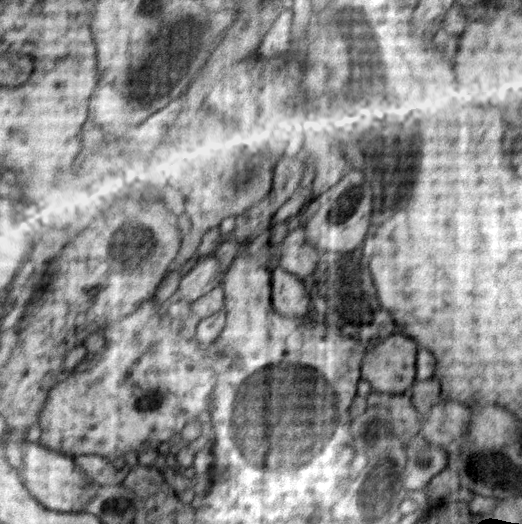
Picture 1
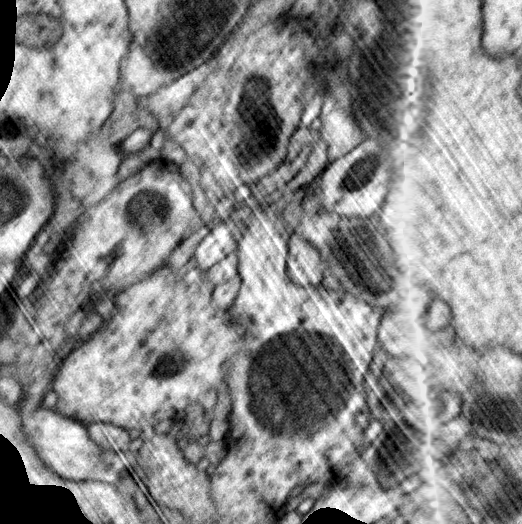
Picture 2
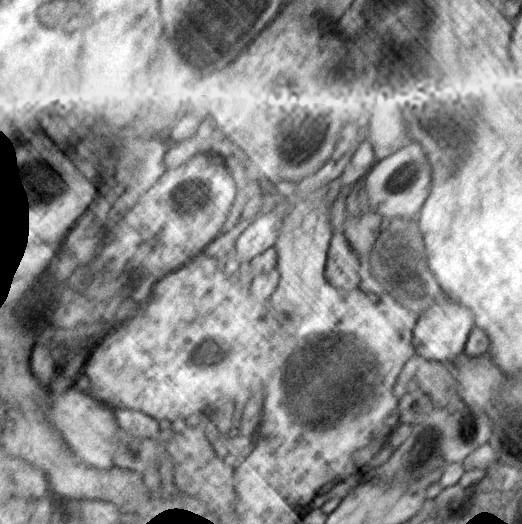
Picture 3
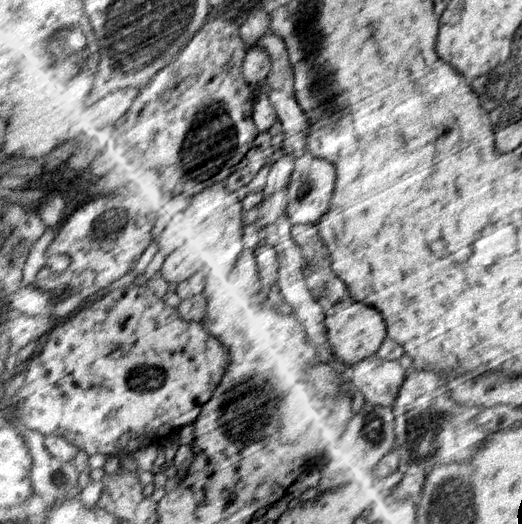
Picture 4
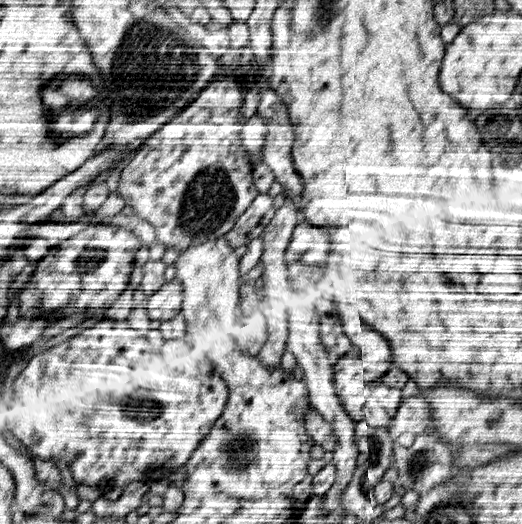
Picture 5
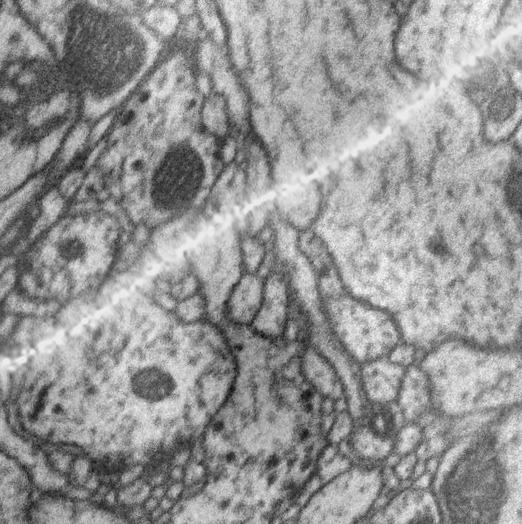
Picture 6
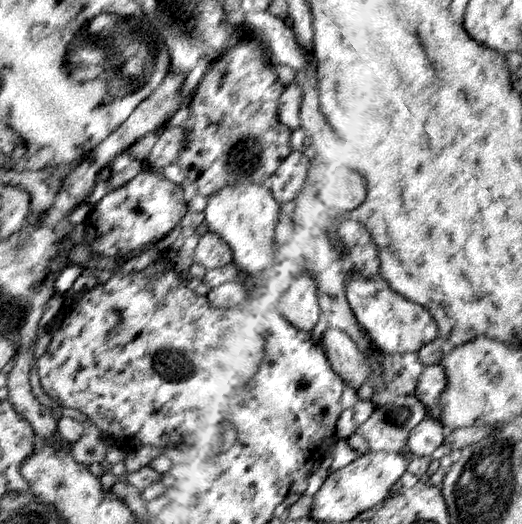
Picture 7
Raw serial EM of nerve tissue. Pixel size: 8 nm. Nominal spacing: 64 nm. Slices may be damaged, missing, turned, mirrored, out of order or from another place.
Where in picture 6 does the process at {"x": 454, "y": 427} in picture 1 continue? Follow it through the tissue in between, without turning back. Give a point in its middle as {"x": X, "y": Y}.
{"x": 382, "y": 379}

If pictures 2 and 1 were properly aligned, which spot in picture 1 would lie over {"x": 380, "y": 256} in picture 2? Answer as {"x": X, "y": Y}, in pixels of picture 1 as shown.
{"x": 363, "y": 289}

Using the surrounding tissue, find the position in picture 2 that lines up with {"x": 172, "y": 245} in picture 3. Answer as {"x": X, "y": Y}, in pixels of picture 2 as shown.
{"x": 132, "y": 255}

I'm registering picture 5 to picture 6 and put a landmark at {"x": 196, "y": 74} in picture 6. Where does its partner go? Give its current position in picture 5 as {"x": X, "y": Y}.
{"x": 238, "y": 103}

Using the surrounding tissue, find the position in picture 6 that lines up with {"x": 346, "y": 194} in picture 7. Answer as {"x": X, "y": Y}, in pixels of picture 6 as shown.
{"x": 300, "y": 206}

